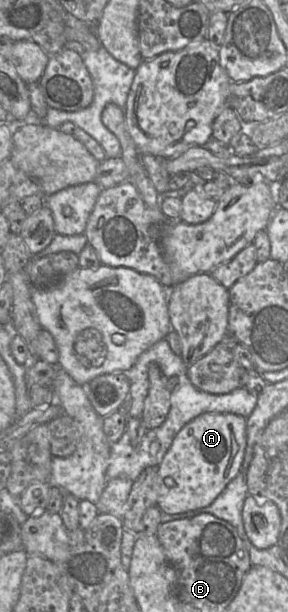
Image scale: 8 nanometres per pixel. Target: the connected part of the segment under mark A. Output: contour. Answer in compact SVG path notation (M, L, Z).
M204 413L187 423L176 435L158 466L157 507L166 514L180 514L209 506L240 472L247 446L246 418L230 413Z

